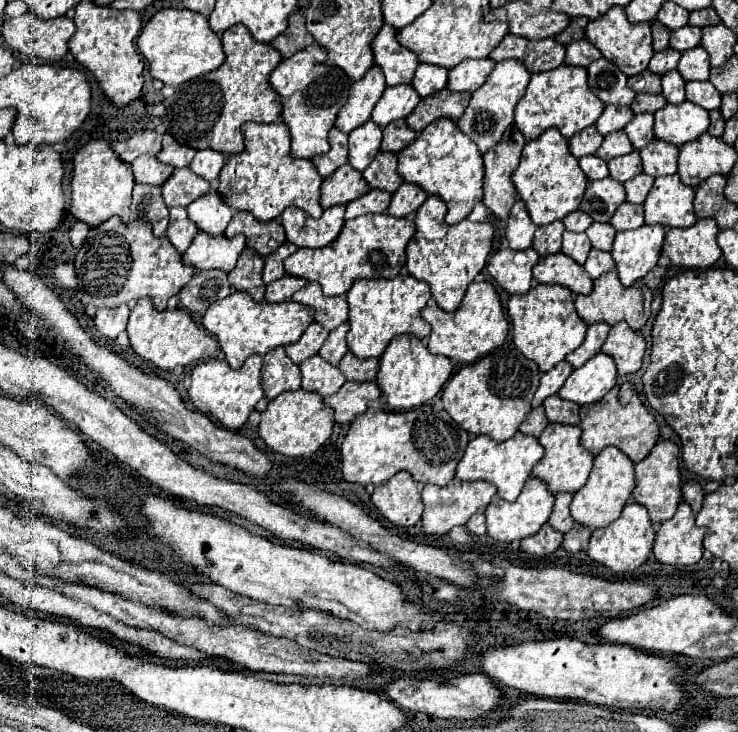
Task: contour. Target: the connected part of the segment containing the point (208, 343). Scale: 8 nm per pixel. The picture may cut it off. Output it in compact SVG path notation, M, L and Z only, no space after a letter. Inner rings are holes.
M142 298L136 302L130 314L126 332L130 336L130 344L136 350L136 354L162 370L172 370L176 364L186 366L198 360L212 358L216 356L216 350L218 350L216 338L210 336L210 332L206 332L204 328L198 328L186 310L174 308L174 310L160 312L154 308L150 298Z

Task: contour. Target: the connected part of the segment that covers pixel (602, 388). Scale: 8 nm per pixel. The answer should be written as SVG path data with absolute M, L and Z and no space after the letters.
M598 352L594 358L590 358L584 366L576 368L568 376L558 396L576 404L598 402L610 388L616 386L616 376L618 372L614 358L604 352Z

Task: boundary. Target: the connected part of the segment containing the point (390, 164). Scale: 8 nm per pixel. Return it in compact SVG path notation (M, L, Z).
M378 152L378 156L370 162L370 166L362 172L366 182L372 188L394 192L404 180L396 172L396 154L394 152Z

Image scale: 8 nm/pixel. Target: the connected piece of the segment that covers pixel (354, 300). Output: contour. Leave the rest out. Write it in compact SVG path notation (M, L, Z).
M400 274L398 278L358 278L346 294L350 306L350 332L348 332L348 348L358 358L378 358L388 342L398 334L414 334L418 338L426 338L430 334L430 324L420 316L422 308L430 300L430 284L420 282L410 274Z

